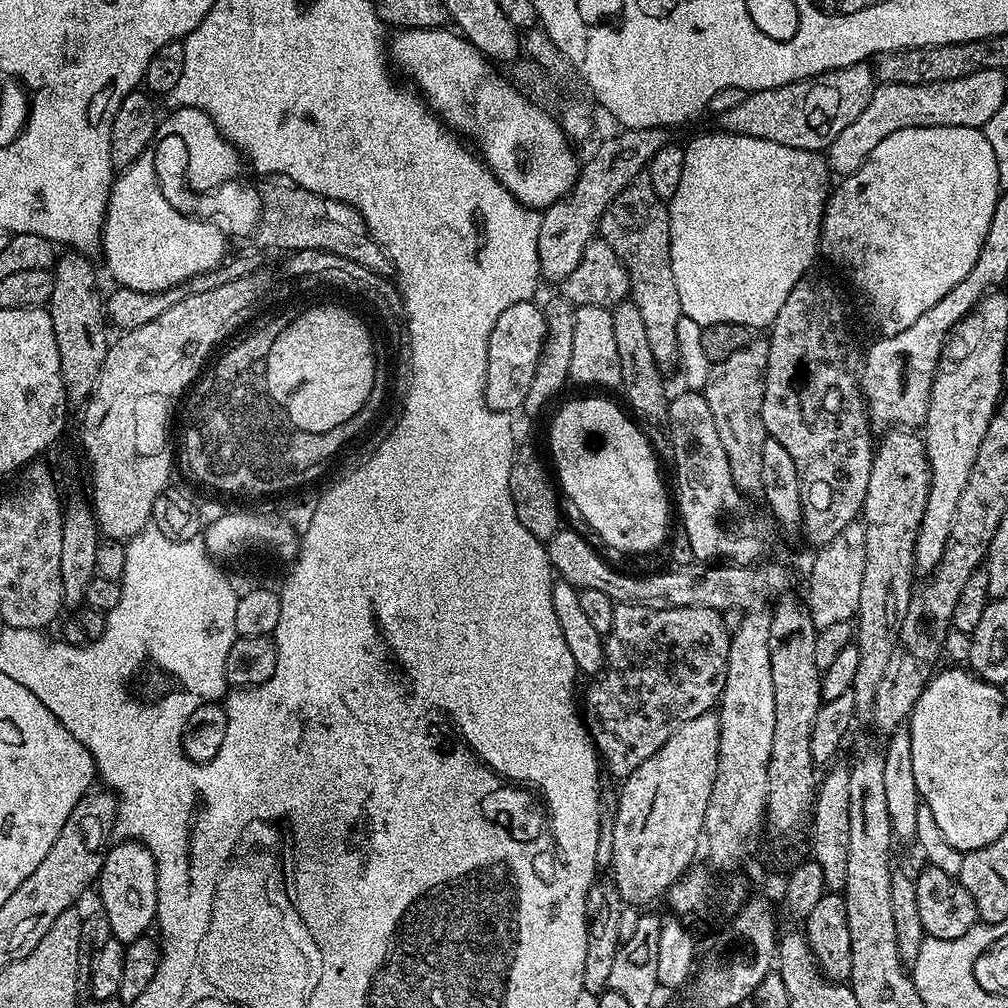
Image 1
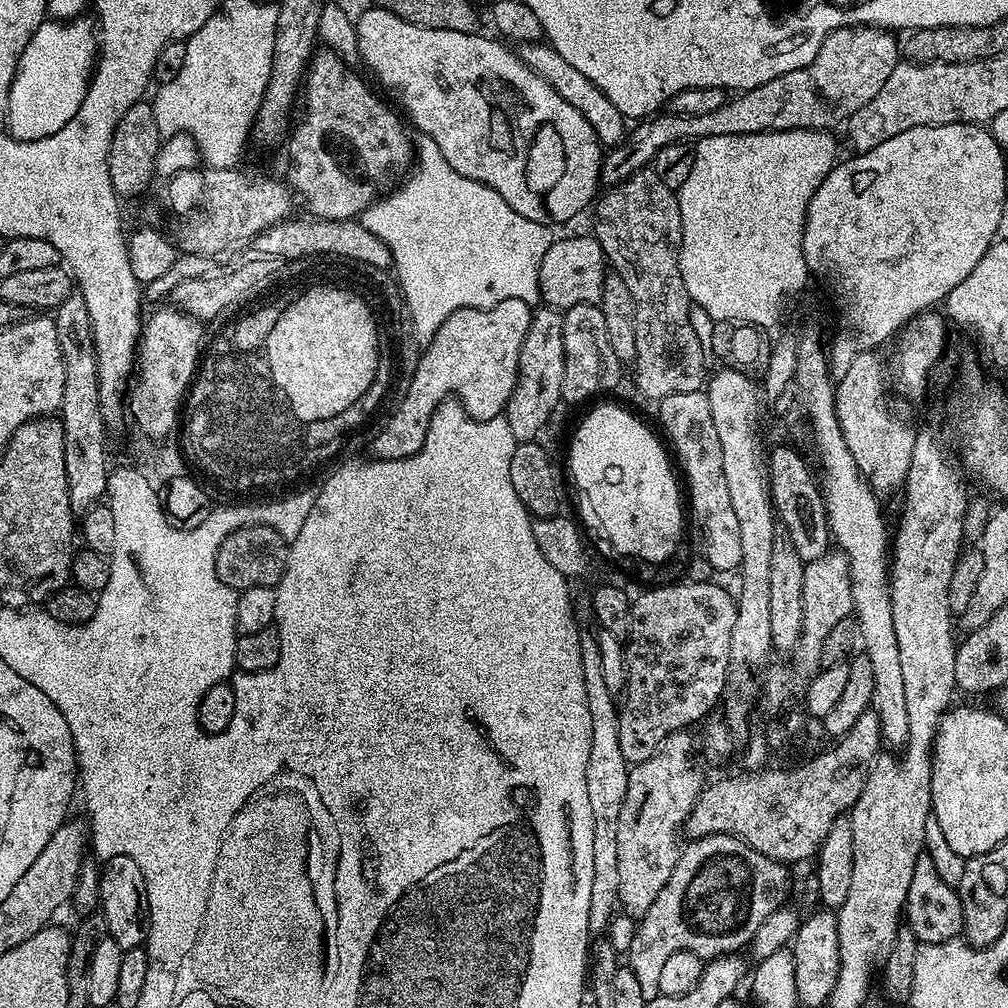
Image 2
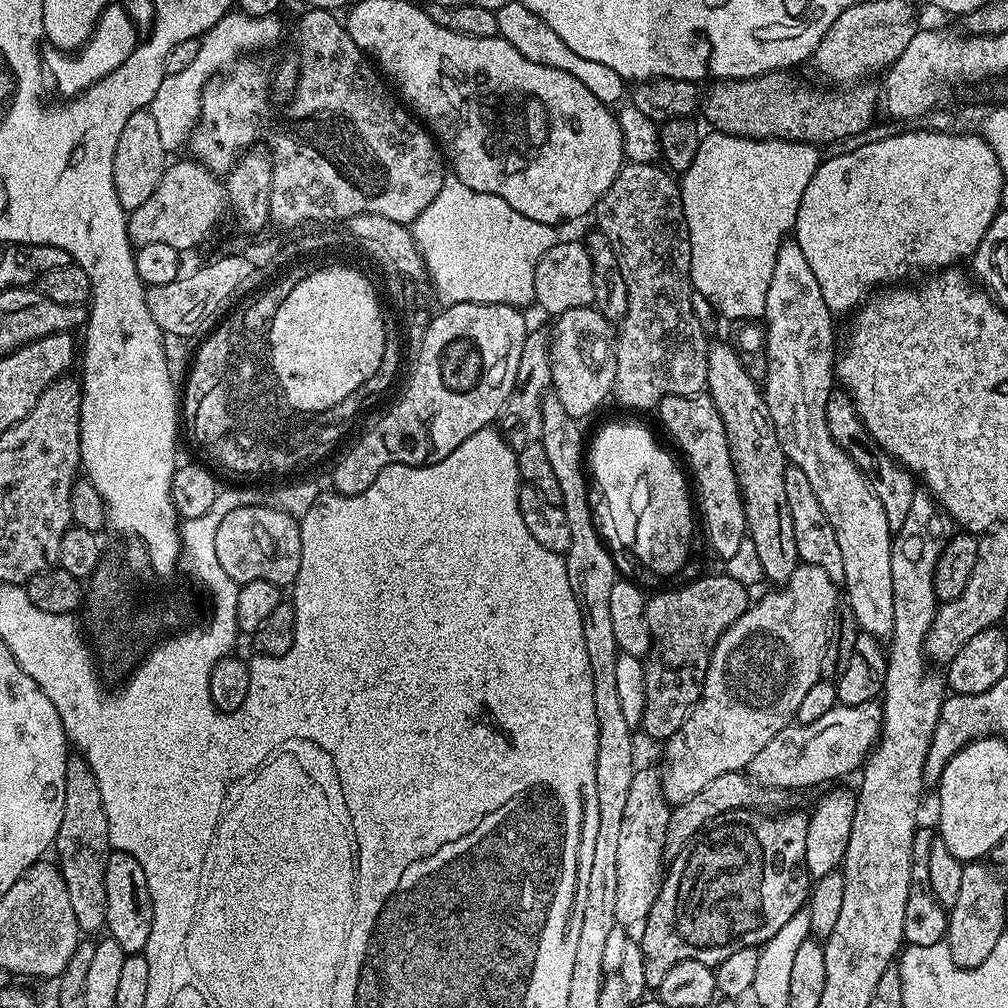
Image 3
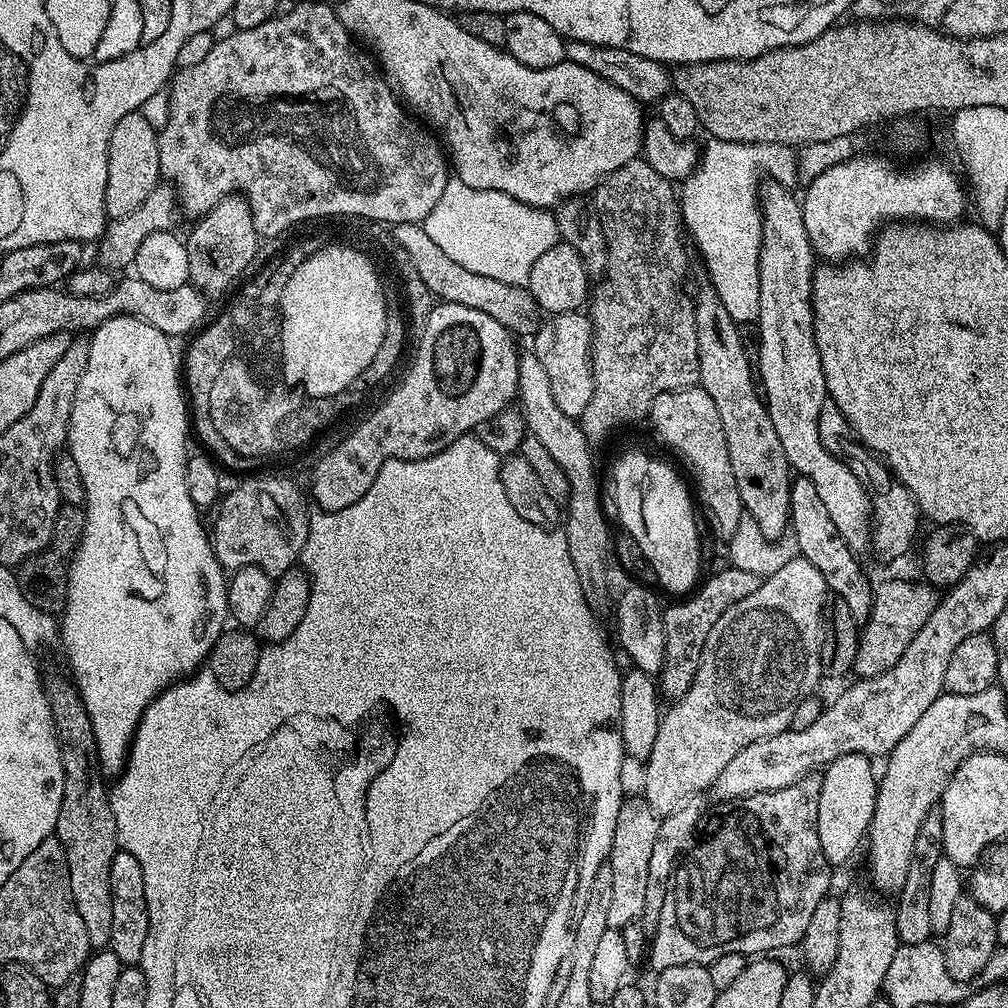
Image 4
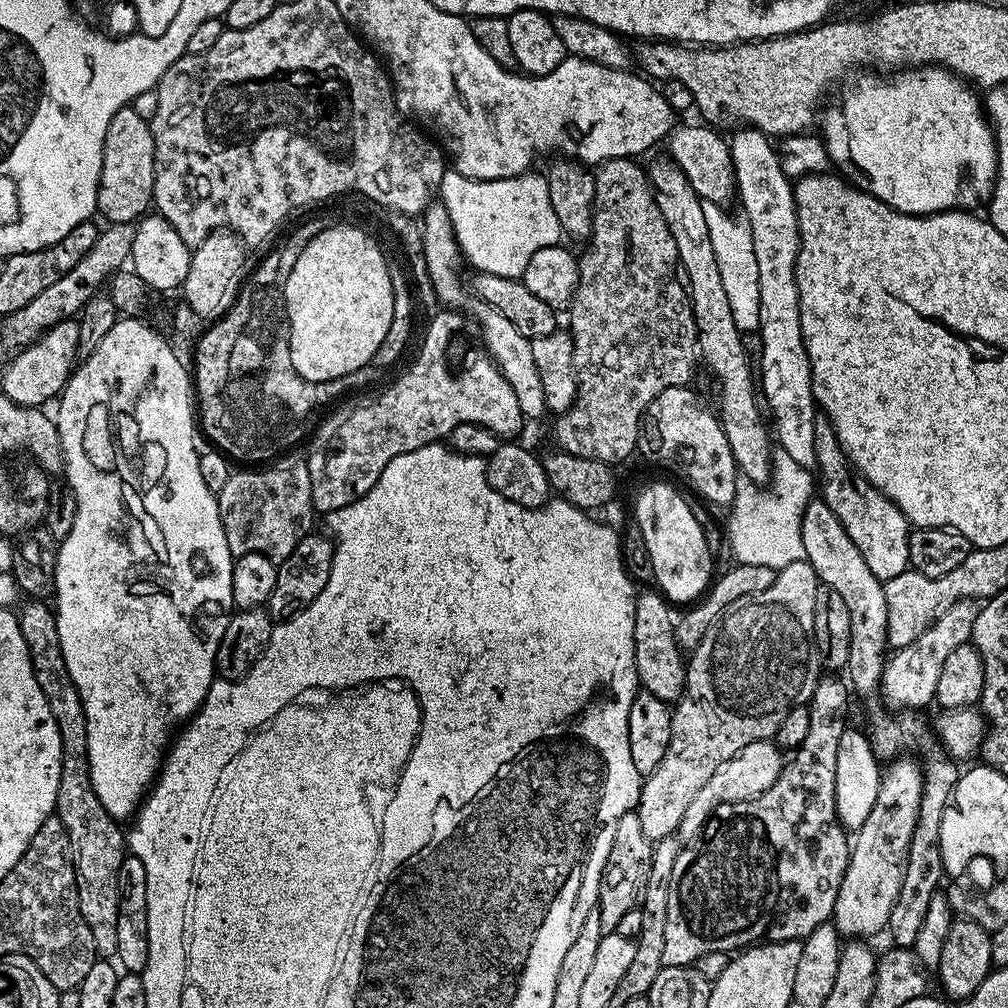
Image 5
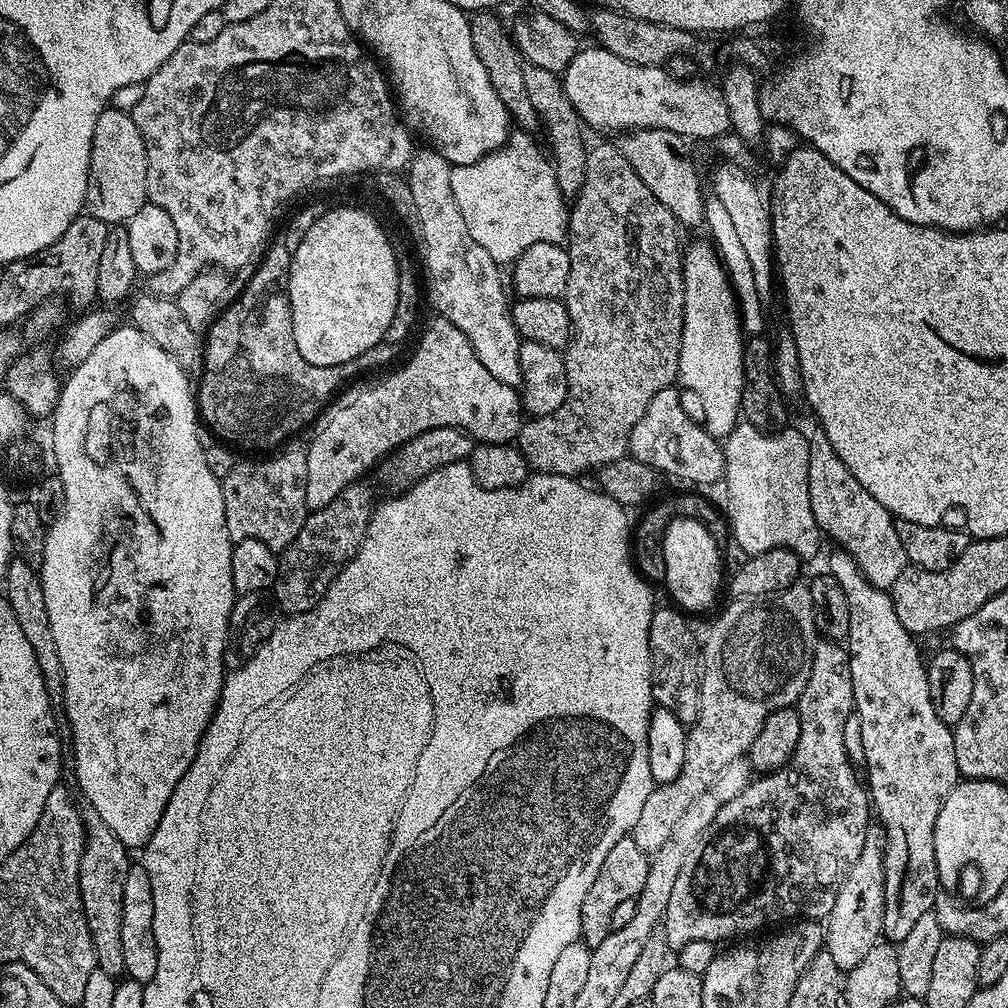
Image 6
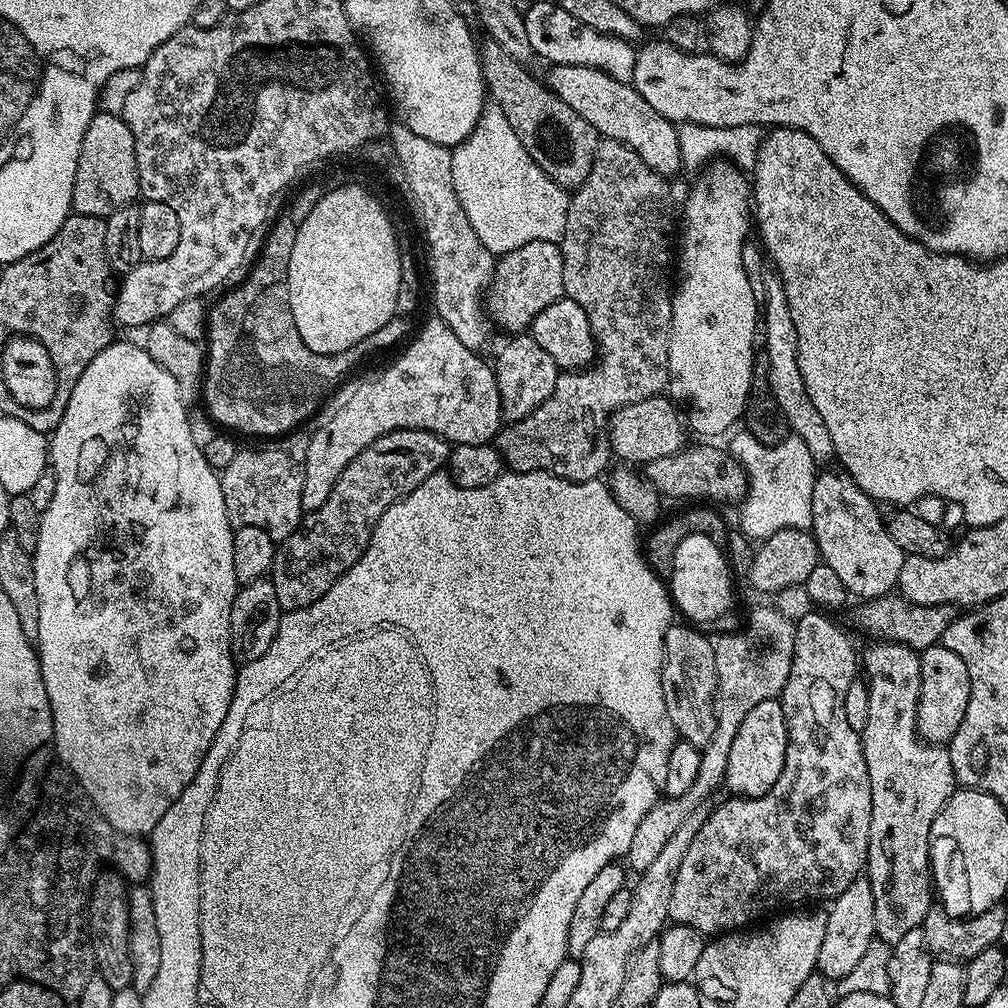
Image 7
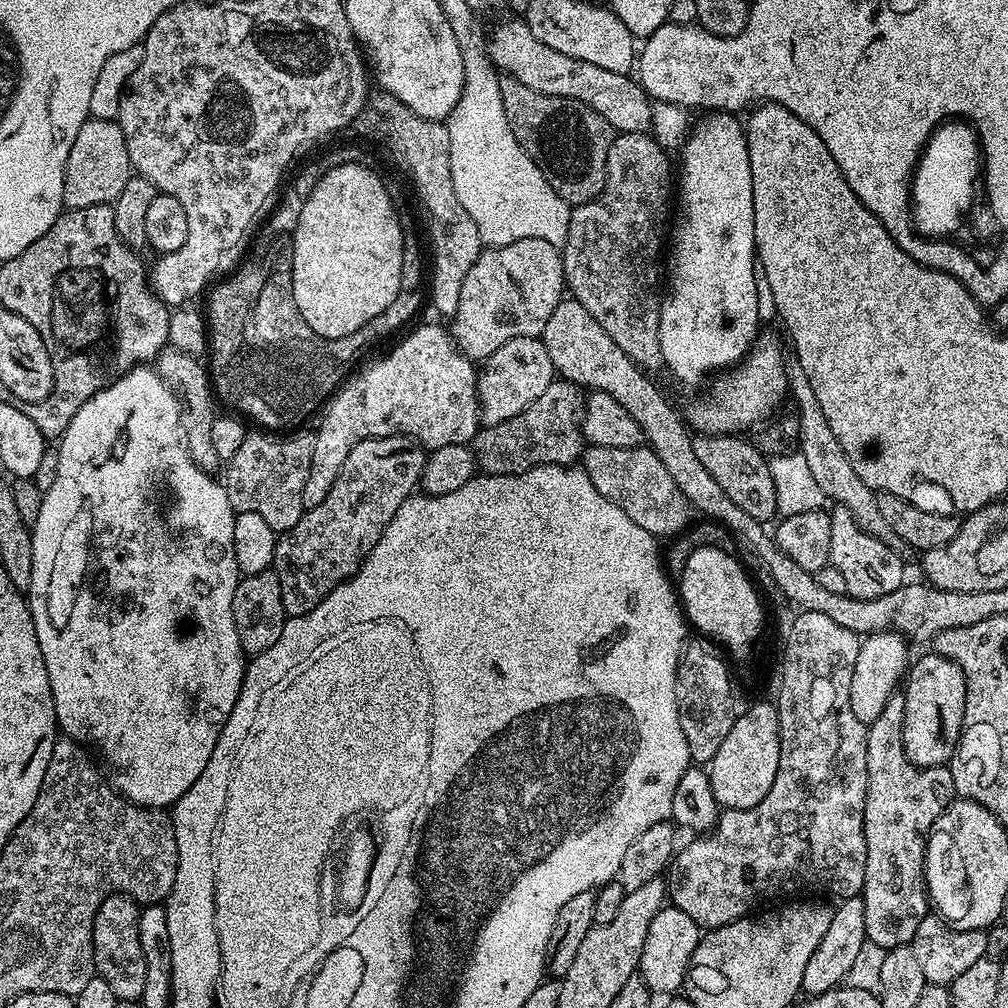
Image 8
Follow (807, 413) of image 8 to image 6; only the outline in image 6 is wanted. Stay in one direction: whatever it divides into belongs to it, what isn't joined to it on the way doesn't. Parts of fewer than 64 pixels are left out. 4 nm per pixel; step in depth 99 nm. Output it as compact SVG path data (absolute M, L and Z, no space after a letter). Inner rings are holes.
M724 162L712 172L712 192L716 195L715 203L726 214L730 214L730 223L734 225L734 234L738 234L738 243L741 244L742 250L746 250L746 259L750 262L750 270L754 270L754 288L758 290L758 298L761 305L768 306L772 299L778 296L778 272L774 267L774 245L772 242L772 214L770 211L769 201L760 193L760 188L738 168L734 162Z

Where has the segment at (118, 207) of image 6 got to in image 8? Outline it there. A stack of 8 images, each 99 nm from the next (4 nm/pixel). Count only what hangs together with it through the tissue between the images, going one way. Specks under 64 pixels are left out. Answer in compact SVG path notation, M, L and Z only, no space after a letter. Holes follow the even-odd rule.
M116 120L88 121L78 130L78 138L74 138L74 146L70 146L70 158L66 158L64 171L64 208L85 208L99 204L115 204L118 194L122 194L122 186L126 186L129 176L133 175L132 163L126 154L126 138L122 138L122 130Z

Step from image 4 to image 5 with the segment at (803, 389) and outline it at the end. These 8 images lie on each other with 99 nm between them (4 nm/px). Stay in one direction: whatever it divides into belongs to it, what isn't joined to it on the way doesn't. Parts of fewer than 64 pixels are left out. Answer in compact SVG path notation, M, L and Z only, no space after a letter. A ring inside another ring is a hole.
M744 126L733 131L730 147L738 204L740 200L744 207L742 216L754 242L754 259L758 262L758 290L762 293L758 329L762 340L762 348L758 352L758 384L762 389L779 447L802 467L812 470L816 468L814 418L818 415L818 405L812 393L810 358L806 354L800 321L800 299L796 281L800 231L796 217L794 184L786 174L782 174L777 145L754 126Z

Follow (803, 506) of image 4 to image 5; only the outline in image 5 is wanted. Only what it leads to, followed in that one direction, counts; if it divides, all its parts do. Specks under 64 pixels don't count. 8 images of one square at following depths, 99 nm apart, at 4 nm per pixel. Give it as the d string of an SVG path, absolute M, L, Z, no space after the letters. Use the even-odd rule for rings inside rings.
M823 498L811 499L805 508L802 543L806 560L810 566L814 566L820 583L838 590L838 594L846 598L846 606L850 609L850 658L846 680L855 691L857 688L862 695L868 696L875 688L877 691L881 687L886 657L890 652L884 584L876 577L874 570L866 566L866 558L862 558L850 534L846 534L842 522L838 522L838 514L826 506Z

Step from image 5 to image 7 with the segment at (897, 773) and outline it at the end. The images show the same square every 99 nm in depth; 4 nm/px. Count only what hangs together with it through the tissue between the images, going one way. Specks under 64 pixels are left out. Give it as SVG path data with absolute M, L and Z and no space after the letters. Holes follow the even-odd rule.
M867 878L850 882L842 894L831 901L827 909L826 938L822 938L822 950L818 950L816 972L829 982L839 982L854 970L854 965L862 959L863 952L870 947L876 935L874 930L874 890Z

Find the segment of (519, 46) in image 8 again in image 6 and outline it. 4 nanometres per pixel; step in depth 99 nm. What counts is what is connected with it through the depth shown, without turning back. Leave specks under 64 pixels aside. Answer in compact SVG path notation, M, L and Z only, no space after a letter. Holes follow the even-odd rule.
M634 128L619 137L618 147L620 153L634 166L638 178L646 182L650 194L674 214L677 225L681 229L696 228L705 223L704 192L700 189L700 172L688 153L689 141L685 137L674 134L670 130L661 128Z

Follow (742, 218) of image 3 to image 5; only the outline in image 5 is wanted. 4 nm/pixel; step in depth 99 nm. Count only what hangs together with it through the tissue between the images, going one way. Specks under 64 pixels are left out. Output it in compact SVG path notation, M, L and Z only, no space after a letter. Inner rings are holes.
M705 203L706 226L710 230L710 242L714 246L714 258L722 277L722 287L726 289L726 299L730 301L730 314L734 317L734 326L743 332L755 332L760 326L760 307L762 293L758 290L758 262L754 259L754 242L743 219L735 220L727 216L719 204Z

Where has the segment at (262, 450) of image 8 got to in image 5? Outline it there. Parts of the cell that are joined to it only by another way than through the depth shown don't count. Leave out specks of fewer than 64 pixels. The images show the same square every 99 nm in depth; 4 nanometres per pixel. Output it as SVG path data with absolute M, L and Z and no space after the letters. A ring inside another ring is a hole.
M290 455L267 466L248 466L243 469L245 472L233 471L226 486L222 486L218 493L226 548L232 551L233 557L262 554L279 562L285 560L294 546L313 531L314 509L308 461L303 455Z

